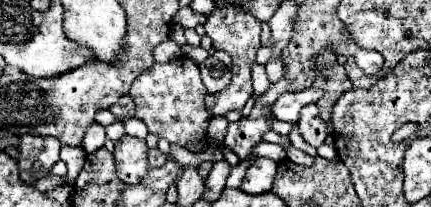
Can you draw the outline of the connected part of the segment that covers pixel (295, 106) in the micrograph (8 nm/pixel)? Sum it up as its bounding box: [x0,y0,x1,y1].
[272,88,322,122]

